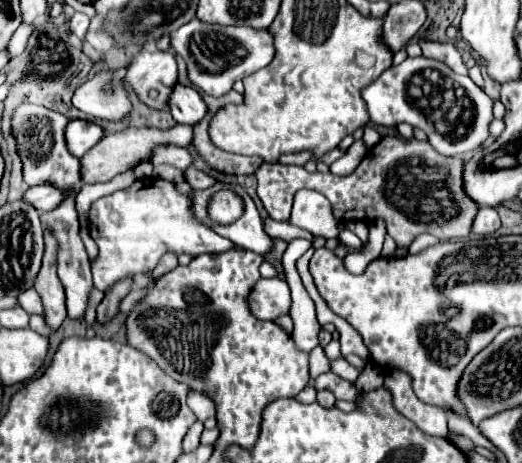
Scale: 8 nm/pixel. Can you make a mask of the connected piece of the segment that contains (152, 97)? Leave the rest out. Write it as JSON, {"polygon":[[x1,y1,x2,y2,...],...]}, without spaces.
{"polygon":[[139,51,127,69,125,81,133,93,151,109,167,109,169,93,177,83,177,63,171,51]]}

